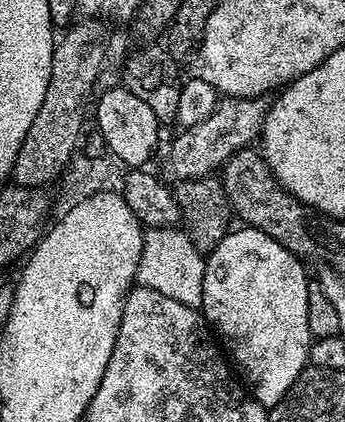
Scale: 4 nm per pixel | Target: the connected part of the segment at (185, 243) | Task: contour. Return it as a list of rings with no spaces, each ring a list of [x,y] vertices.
[[[148,228],[143,235],[143,250],[139,260],[137,281],[140,286],[161,291],[185,307],[199,309],[203,304],[203,266],[204,254],[199,252],[182,228]]]

